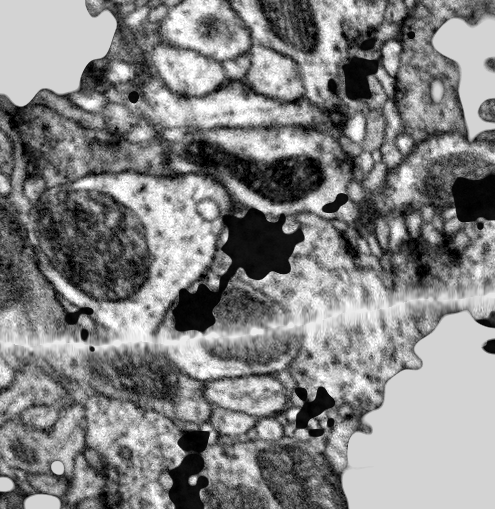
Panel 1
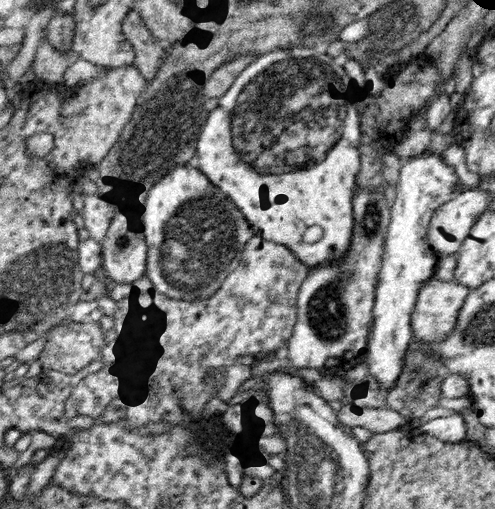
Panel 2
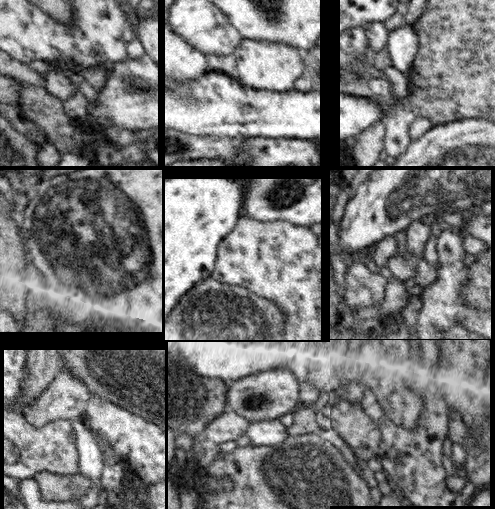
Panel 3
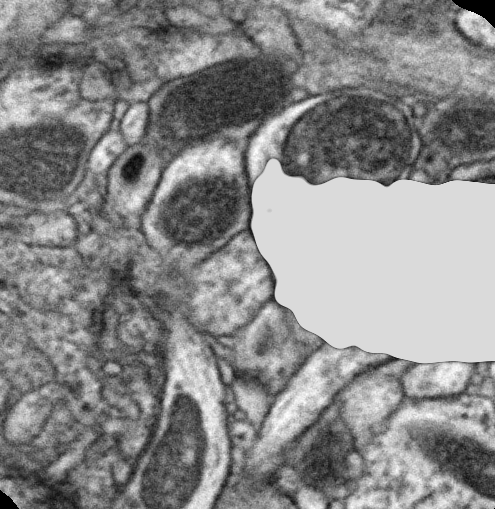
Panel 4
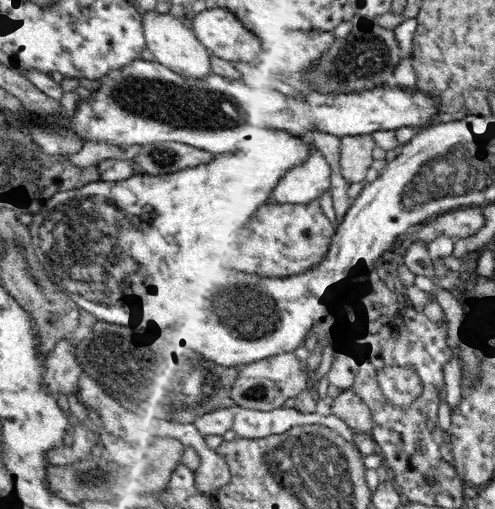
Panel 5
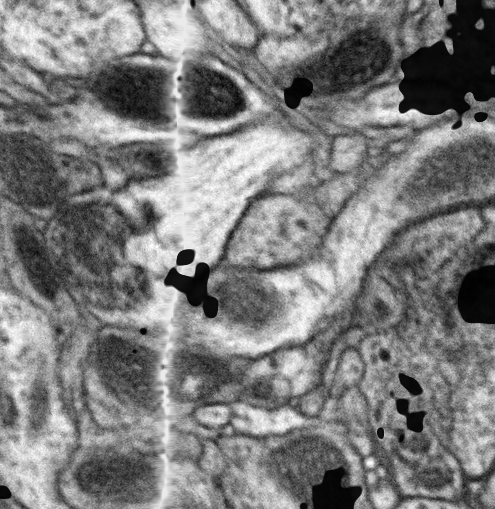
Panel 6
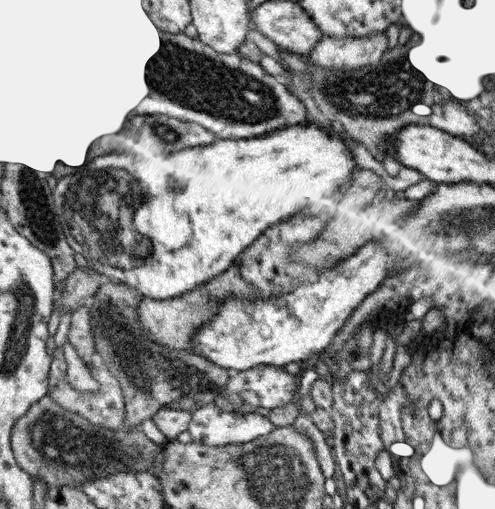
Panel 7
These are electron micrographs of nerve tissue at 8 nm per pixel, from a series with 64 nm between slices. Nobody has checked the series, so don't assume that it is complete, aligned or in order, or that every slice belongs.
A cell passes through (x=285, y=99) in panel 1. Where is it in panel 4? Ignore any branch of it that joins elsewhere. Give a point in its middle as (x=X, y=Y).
(x=367, y=401)

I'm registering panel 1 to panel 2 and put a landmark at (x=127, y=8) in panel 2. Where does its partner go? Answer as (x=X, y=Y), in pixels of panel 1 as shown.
(x=27, y=417)

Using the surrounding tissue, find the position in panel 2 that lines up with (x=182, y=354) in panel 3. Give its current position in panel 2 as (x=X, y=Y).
(x=173, y=176)

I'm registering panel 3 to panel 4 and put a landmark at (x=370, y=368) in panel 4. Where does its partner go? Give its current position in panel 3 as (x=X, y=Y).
(x=243, y=82)

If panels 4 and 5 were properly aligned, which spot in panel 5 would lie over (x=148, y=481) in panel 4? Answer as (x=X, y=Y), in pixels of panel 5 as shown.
(x=488, y=183)

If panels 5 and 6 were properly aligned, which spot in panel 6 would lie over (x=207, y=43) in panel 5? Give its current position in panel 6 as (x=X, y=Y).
(x=210, y=26)

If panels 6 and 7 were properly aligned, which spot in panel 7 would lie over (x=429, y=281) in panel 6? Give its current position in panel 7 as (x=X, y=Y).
(x=415, y=323)

